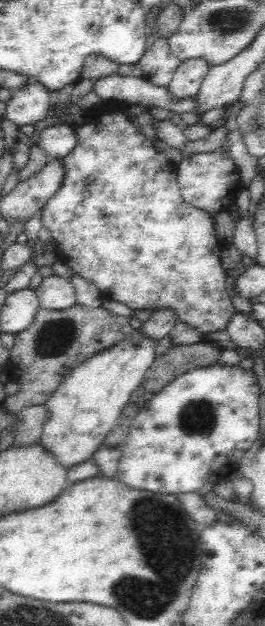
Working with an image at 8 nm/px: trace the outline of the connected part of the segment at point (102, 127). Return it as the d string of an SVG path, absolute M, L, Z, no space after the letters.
M94 108L84 109L81 116L83 119L79 125L70 123L75 136L75 145L69 153L66 153L66 156L59 158L63 168L63 177L58 190L49 198L46 206L41 210L41 228L51 232L53 242L58 246L60 257L73 268L75 274L80 275L86 282L93 284L99 291L106 292L112 300L122 302L122 304L126 304L134 311L140 310L140 308L172 307L178 313L178 320L188 323L202 334L225 330L236 309L234 309L231 297L226 291L227 274L220 265L219 253L223 246L227 246L227 244L222 244L218 239L211 213L194 208L182 198L177 185L177 171L168 162L165 153L156 149L155 142L148 139L132 123L129 114L118 111L108 112L106 110L104 115L98 117L97 120L92 120L92 110Z

